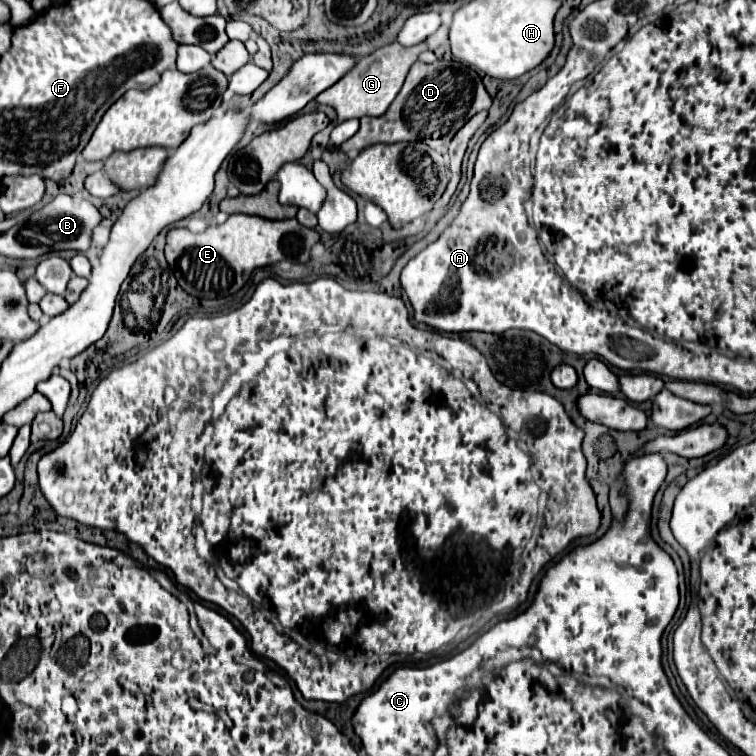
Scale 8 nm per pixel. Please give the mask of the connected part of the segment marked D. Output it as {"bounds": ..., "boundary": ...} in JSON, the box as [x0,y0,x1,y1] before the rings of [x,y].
{"bounds":[341,62,491,154],"boundary":[[[415,62],[405,78],[403,88],[395,96],[393,104],[383,116],[377,118],[361,118],[361,128],[355,136],[351,136],[347,142],[341,144],[341,150],[347,154],[349,150],[361,152],[363,148],[383,142],[415,142],[425,138],[441,138],[447,134],[455,134],[473,114],[479,110],[487,110],[491,106],[491,96],[487,94],[481,78],[475,70],[451,62],[435,62],[435,64],[423,64]]]}

